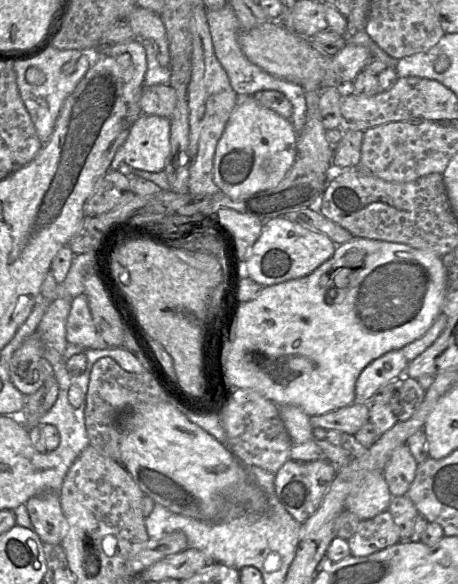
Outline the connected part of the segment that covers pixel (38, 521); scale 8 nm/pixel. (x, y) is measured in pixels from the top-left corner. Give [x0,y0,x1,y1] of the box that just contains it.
[25,492,67,545]

